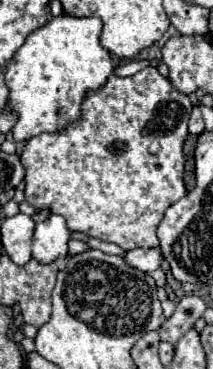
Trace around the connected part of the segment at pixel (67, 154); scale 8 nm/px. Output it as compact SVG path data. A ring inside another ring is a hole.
M146 67L132 77L110 75L100 91L88 93L82 103L82 119L64 131L42 133L32 137L20 157L26 169L26 203L38 209L32 219L44 221L50 213L62 215L70 231L86 233L102 241L120 245L124 251L136 247L156 247L156 227L164 211L186 195L184 189L184 153L182 145L188 135L188 117L192 101L176 91L156 67Z

